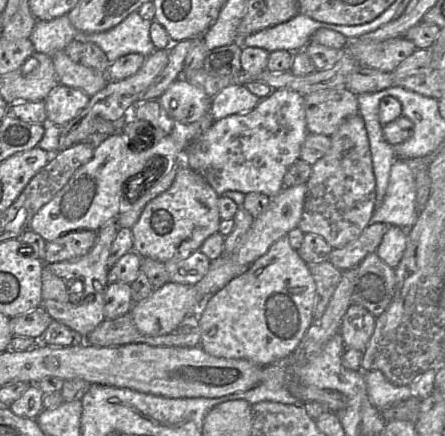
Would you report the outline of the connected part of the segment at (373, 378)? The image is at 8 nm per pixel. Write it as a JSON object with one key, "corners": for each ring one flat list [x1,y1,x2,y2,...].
{"corners":[[363,371,370,403,378,410,414,395,412,386,398,386,386,379,381,371]]}

